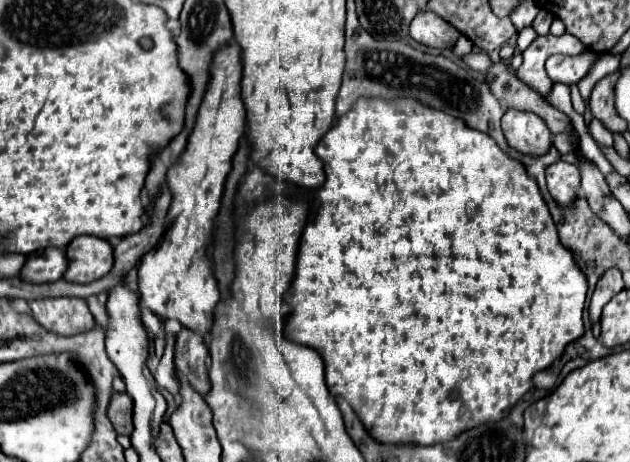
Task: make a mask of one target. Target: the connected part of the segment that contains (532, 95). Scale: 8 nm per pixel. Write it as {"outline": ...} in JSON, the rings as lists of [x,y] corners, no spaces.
{"outline":[[[495,63],[491,71],[487,73],[487,83],[493,89],[493,95],[499,97],[499,101],[509,109],[521,109],[521,111],[533,111],[539,117],[543,117],[551,129],[551,133],[569,131],[571,121],[567,115],[551,107],[543,95],[539,95],[535,89],[525,85],[515,77],[515,71],[509,69],[505,63]]]}

